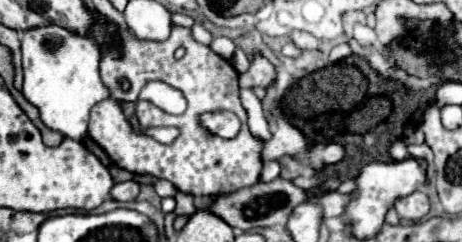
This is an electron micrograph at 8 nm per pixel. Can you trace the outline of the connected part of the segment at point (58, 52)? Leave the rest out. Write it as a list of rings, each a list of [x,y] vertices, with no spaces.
[[[56,23],[32,27],[22,37],[22,67],[24,67],[24,97],[40,111],[40,119],[48,129],[64,137],[82,141],[86,137],[90,109],[108,98],[108,90],[100,81],[100,43]]]

